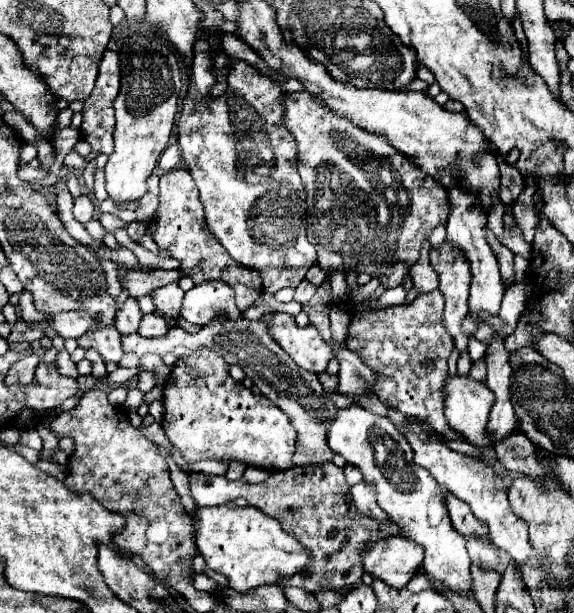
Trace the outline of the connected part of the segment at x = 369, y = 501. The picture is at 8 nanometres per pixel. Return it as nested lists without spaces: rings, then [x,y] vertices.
[[[366,480],[352,486],[350,494],[352,494],[352,500],[360,512],[364,512],[376,520],[386,520],[386,512],[376,504],[376,490]]]

